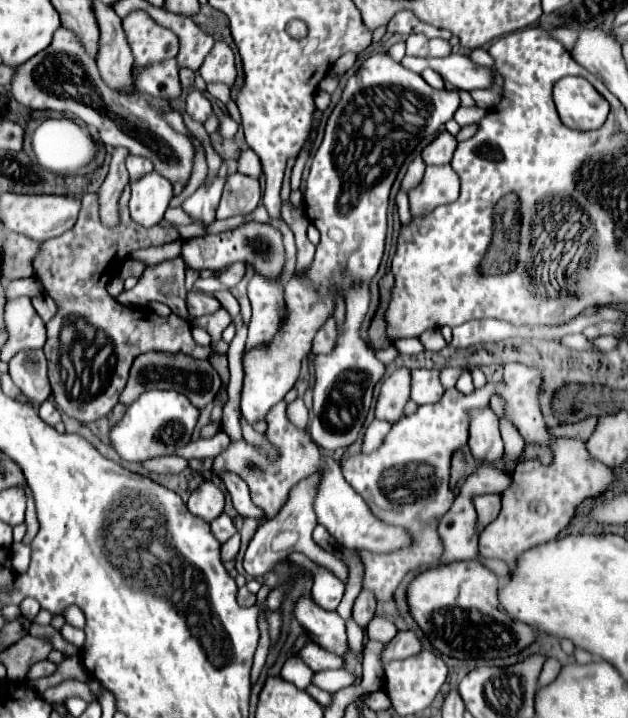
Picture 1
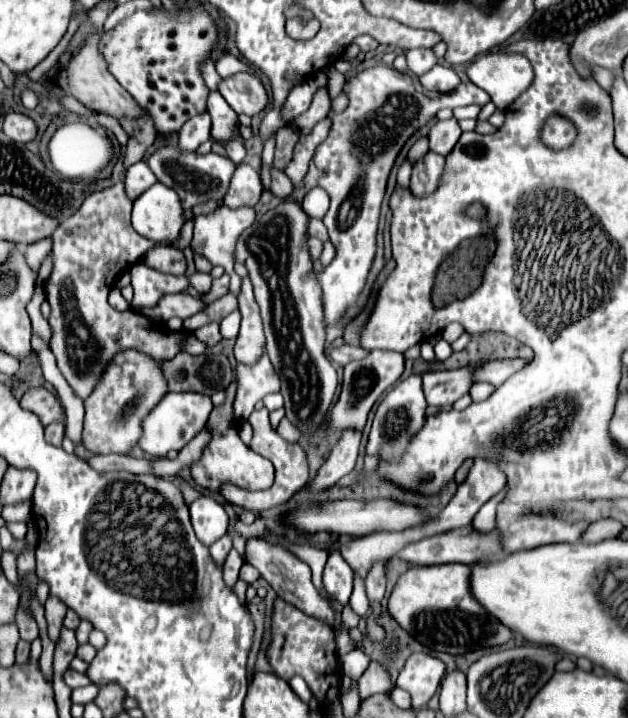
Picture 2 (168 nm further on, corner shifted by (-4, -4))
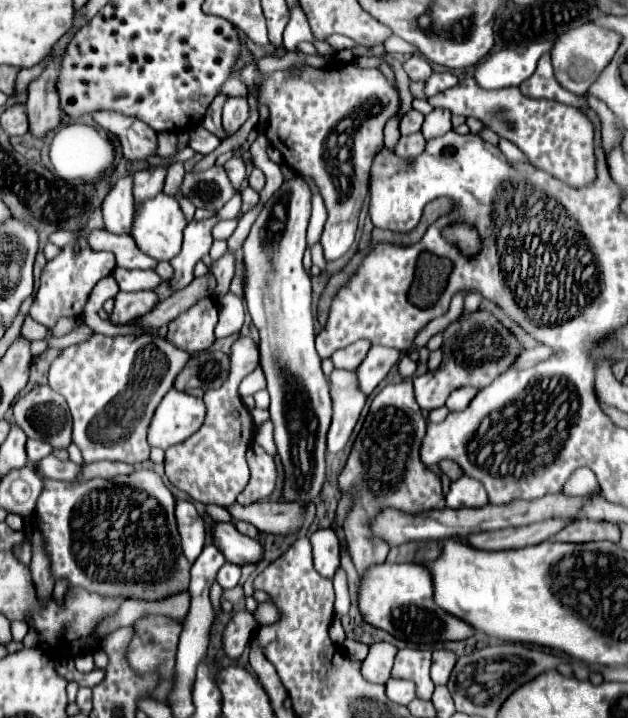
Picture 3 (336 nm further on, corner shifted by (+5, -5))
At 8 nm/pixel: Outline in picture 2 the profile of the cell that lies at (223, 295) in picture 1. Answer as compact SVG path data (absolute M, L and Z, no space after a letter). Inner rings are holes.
M193 273L193 275L189 275L189 283L191 283L191 287L195 287L199 293L205 293L205 291L209 291L211 289L211 275L209 273Z

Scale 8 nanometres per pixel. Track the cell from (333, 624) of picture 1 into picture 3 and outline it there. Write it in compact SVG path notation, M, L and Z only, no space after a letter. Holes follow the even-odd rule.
M214 524L214 544L216 548L220 548L228 562L238 566L260 564L264 560L262 544L254 538L240 534L234 524Z

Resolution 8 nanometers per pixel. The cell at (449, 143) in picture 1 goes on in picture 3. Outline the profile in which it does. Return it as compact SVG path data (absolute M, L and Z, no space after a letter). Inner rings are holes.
M432 110L426 120L424 120L424 126L422 126L422 134L426 140L432 140L432 138L438 138L438 136L444 136L444 132L450 132L452 130L452 124L450 124L450 112L448 110Z

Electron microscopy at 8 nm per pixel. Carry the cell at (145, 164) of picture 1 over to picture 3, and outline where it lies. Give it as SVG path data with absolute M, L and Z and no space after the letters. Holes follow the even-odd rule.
M132 176L120 178L102 202L104 224L112 234L128 234L132 216L134 216L134 198L132 198Z

